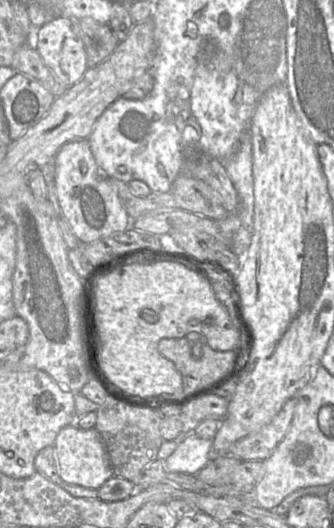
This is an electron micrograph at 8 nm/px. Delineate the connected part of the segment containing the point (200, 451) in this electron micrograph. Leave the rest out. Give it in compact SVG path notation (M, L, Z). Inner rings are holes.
M188 434L183 435L180 440L174 441L178 441L176 450L164 460L164 465L168 472L195 475L202 468L204 468L211 459L211 452L213 451L212 440L199 438L195 434Z

